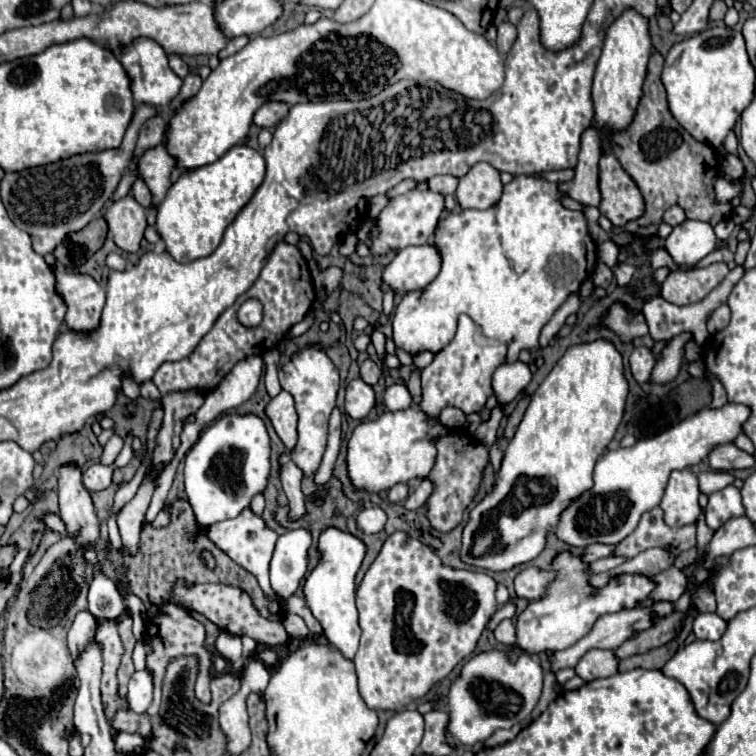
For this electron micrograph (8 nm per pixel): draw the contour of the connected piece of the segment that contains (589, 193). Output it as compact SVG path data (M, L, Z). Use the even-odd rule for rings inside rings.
M587 128L581 136L579 162L575 174L567 182L559 182L559 190L583 206L599 206L599 158L601 158L601 136L595 128Z

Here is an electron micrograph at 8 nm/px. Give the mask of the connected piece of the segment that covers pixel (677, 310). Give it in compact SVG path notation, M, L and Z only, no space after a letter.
M737 266L735 270L731 270L731 272L727 274L727 278L725 278L713 292L709 292L709 296L705 296L705 300L701 300L701 302L697 302L697 304L691 304L691 306L675 306L675 304L671 304L671 302L665 302L661 296L649 296L647 300L643 300L643 314L645 314L645 320L647 320L647 324L649 324L649 336L651 336L655 342L659 342L659 340L671 340L673 336L677 336L677 334L681 334L681 332L691 332L691 334L695 336L697 344L703 346L703 344L707 342L707 338L709 338L709 332L707 332L707 328L705 328L707 318L711 316L711 312L713 312L717 306L721 306L721 304L727 300L729 292L733 290L733 286L739 282L741 276L743 276L743 268Z

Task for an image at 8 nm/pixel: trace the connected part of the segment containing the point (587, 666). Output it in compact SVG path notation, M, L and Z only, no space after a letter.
M589 650L579 664L575 666L577 676L581 676L585 682L595 680L595 678L605 678L613 676L619 672L619 660L615 656L615 650Z

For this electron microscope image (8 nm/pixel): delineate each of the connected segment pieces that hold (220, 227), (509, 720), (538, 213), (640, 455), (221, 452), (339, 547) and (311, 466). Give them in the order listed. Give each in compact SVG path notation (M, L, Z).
M237 144L227 150L217 162L197 170L185 170L169 188L157 212L157 232L163 238L167 252L177 262L193 262L209 256L221 244L227 226L239 210L251 200L265 176L265 160L261 152L247 144Z
M493 650L493 652L483 652L473 656L469 662L465 662L461 676L457 680L453 680L451 688L449 688L449 732L451 736L467 746L473 746L475 742L483 742L487 740L495 730L499 728L511 728L519 722L523 722L525 718L531 716L535 704L541 698L541 690L543 690L543 670L541 666L527 654L521 654L517 662L509 662L503 650Z
M515 176L511 184L505 186L503 190L503 196L501 200L487 208L487 210L461 210L459 214L457 212L451 212L449 216L445 216L439 224L437 224L437 230L435 230L435 244L441 252L441 258L443 258L443 264L441 264L441 272L439 276L425 288L425 290L413 290L413 292L407 292L401 302L397 304L395 308L395 316L393 316L393 342L397 348L405 350L409 356L417 356L419 352L431 352L431 354L437 354L441 352L455 336L455 330L457 330L457 318L459 314L467 314L483 332L483 336L487 338L495 338L499 342L503 342L507 346L507 356L505 356L505 362L507 364L513 364L517 362L517 356L521 350L539 350L539 334L541 334L541 328L551 320L551 316L561 308L561 304L579 290L581 282L585 278L589 278L589 274L595 270L595 264L597 264L597 244L591 240L589 232L587 232L587 224L585 224L585 216L583 212L573 212L573 210L567 210L559 204L559 196L561 192L557 190L557 184L553 182L547 182L547 180L539 180L539 178L533 178L533 176Z
M727 402L721 408L703 408L695 416L671 426L657 436L639 439L633 448L605 452L595 466L595 486L573 502L557 524L557 536L567 546L585 548L595 542L617 544L631 534L643 512L659 506L665 484L673 470L685 470L703 462L709 452L721 444L731 444L743 432L751 408Z
M223 414L205 432L185 456L185 490L195 510L197 524L203 528L237 518L251 506L253 496L263 494L269 480L271 440L265 422L257 414Z
M327 526L319 534L319 560L317 564L309 570L303 582L303 596L305 604L311 610L311 614L319 620L323 626L325 638L347 658L353 660L355 652L359 648L359 638L361 638L361 626L359 626L359 610L355 606L355 596L357 596L357 584L355 576L363 564L363 558L367 554L365 542L345 530L339 530L335 526Z
M305 350L299 354L299 358L281 366L279 382L281 388L295 398L295 408L299 414L299 442L291 450L291 460L305 472L305 476L311 476L319 468L327 448L327 422L335 408L335 398L339 390L339 370L325 352Z

